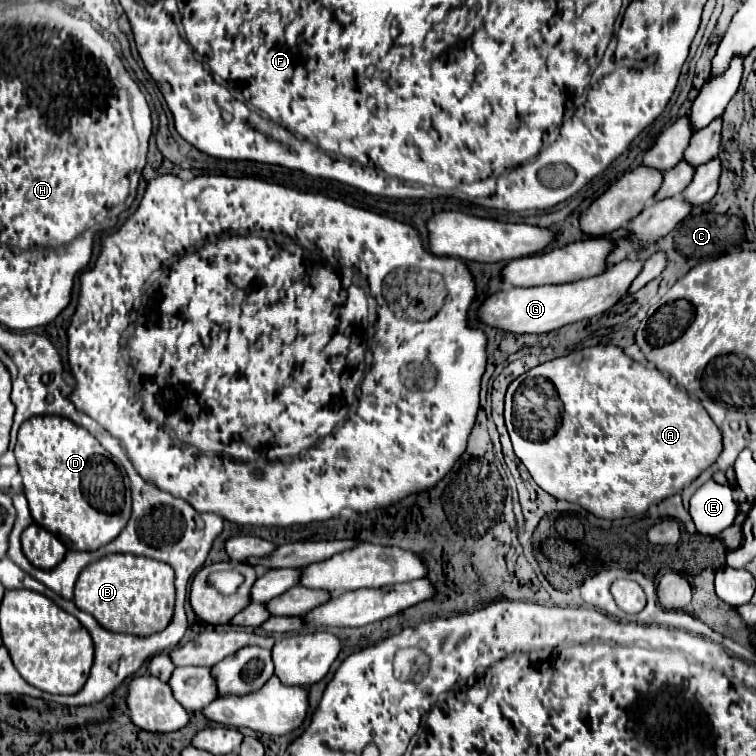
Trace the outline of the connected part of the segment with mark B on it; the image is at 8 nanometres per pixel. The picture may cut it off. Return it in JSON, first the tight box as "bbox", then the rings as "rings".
{"bbox":[74,554,174,638],"rings":[[[108,554],[82,570],[74,588],[74,602],[106,630],[144,638],[162,632],[172,620],[174,592],[174,570],[168,564],[132,554]]]}

